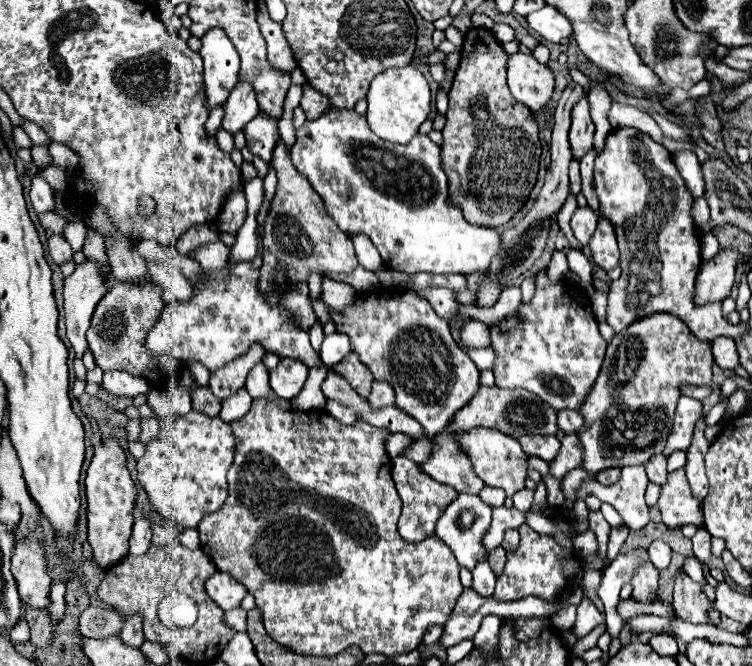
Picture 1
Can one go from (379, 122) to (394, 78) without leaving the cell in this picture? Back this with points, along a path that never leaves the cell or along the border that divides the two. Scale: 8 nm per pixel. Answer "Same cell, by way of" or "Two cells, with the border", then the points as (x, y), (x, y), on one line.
Same cell, by way of (378, 98)

